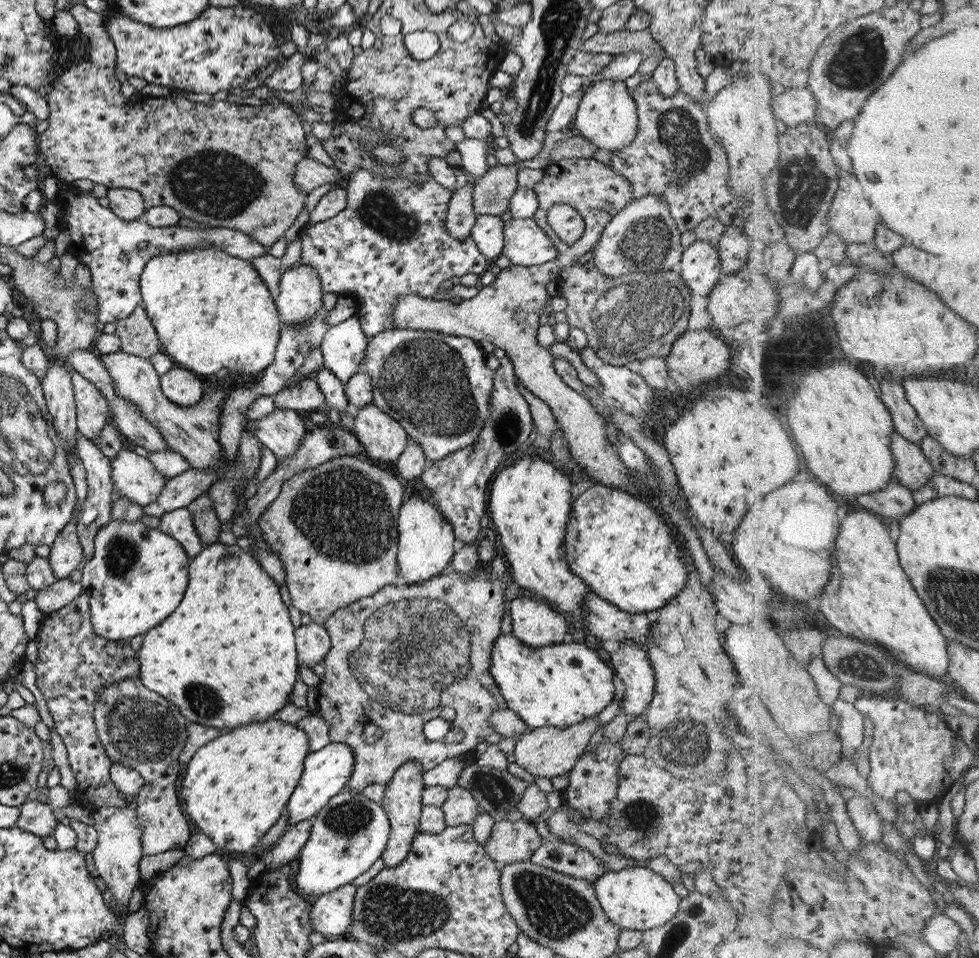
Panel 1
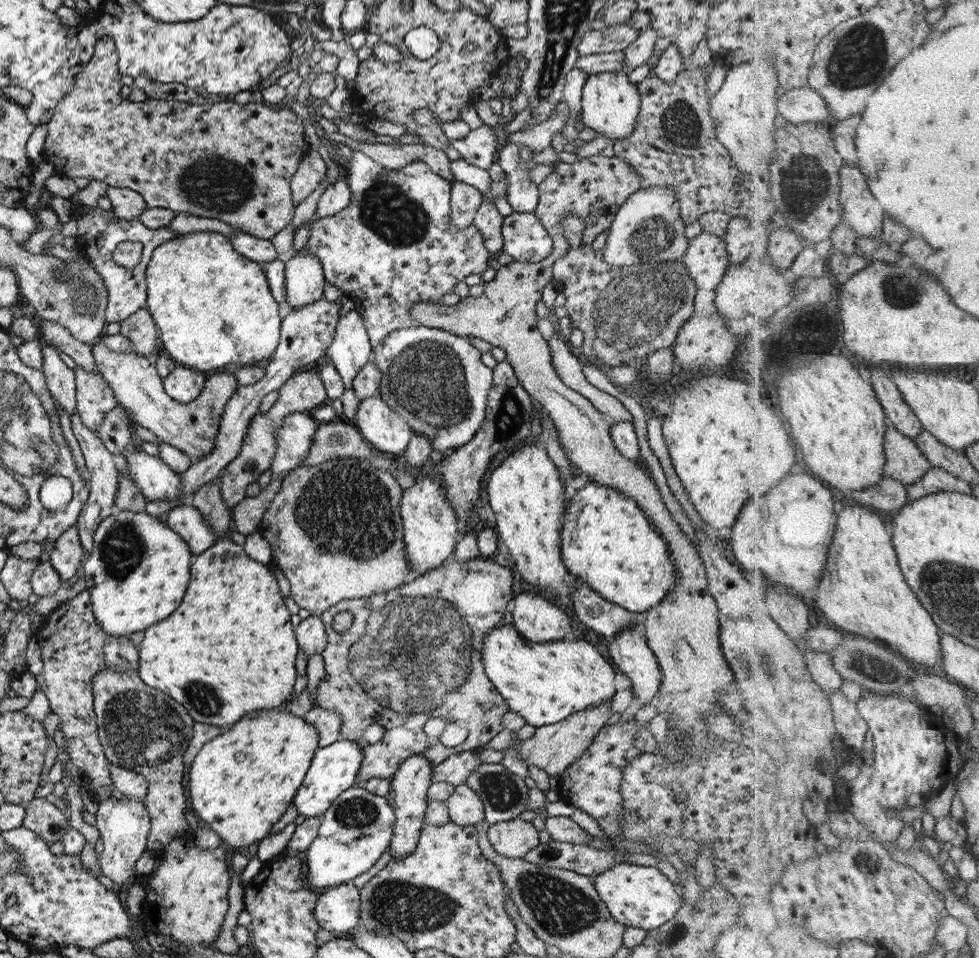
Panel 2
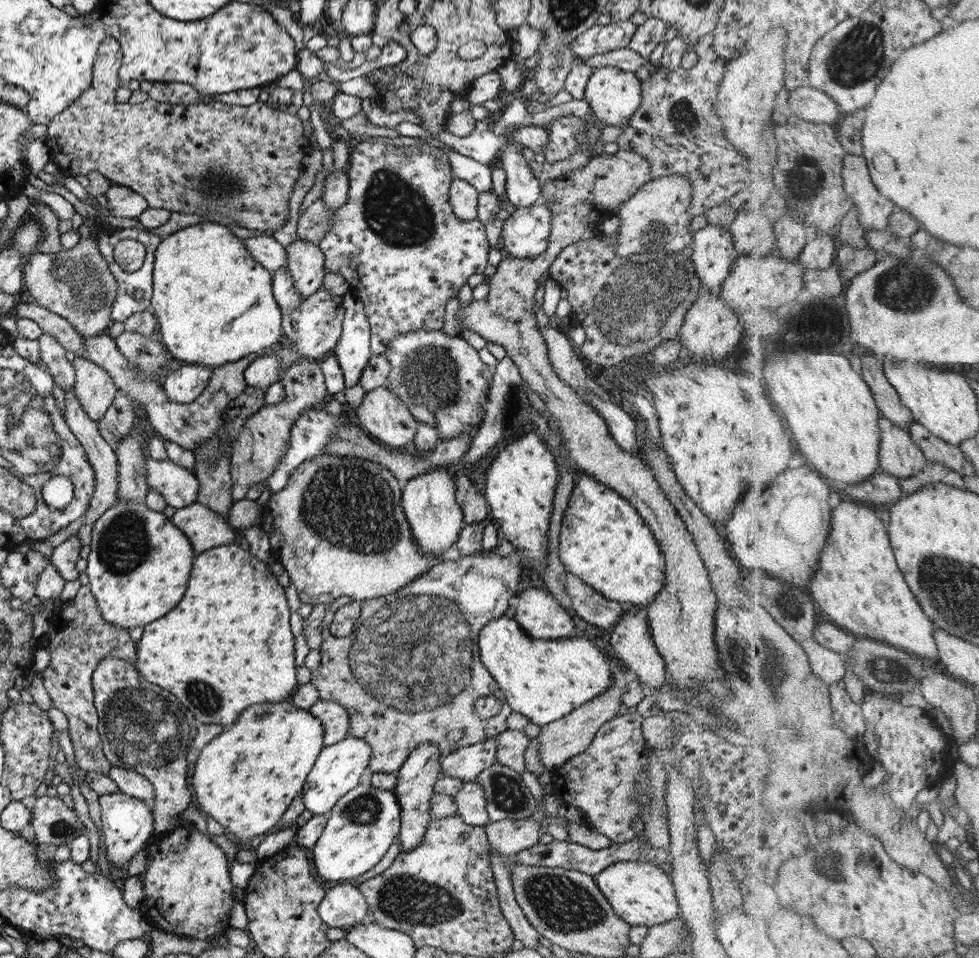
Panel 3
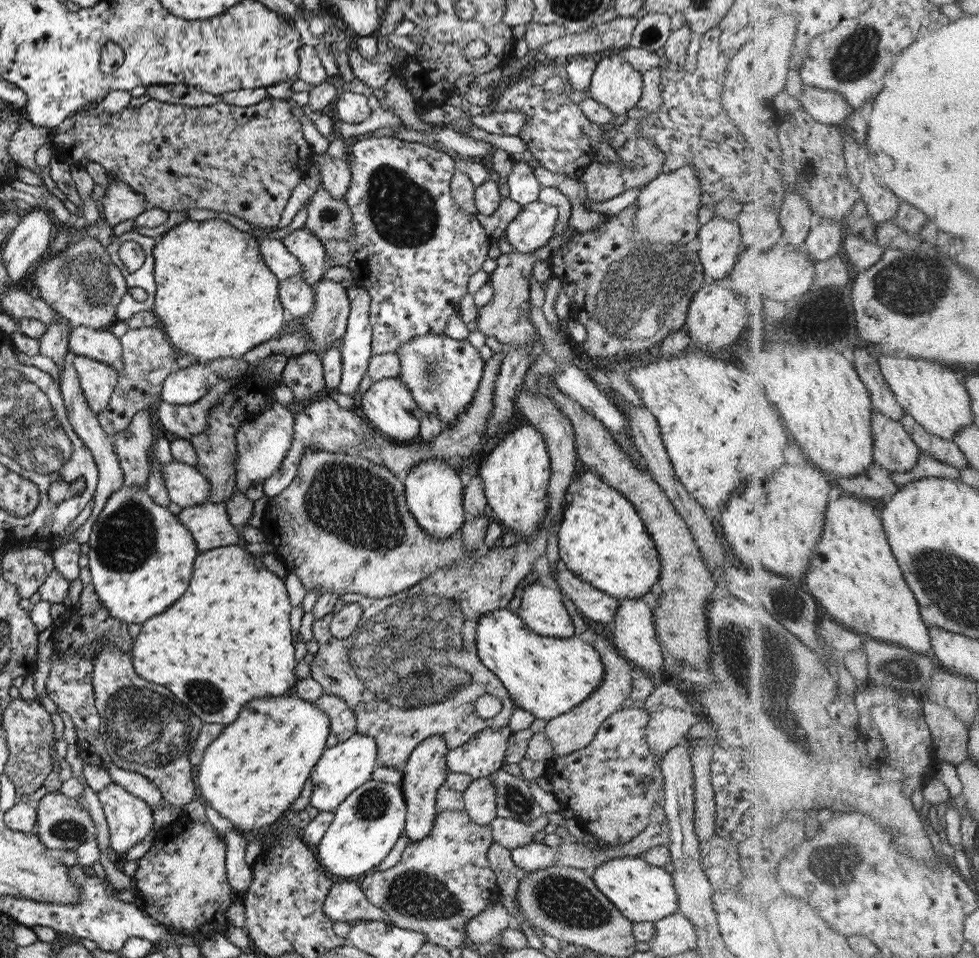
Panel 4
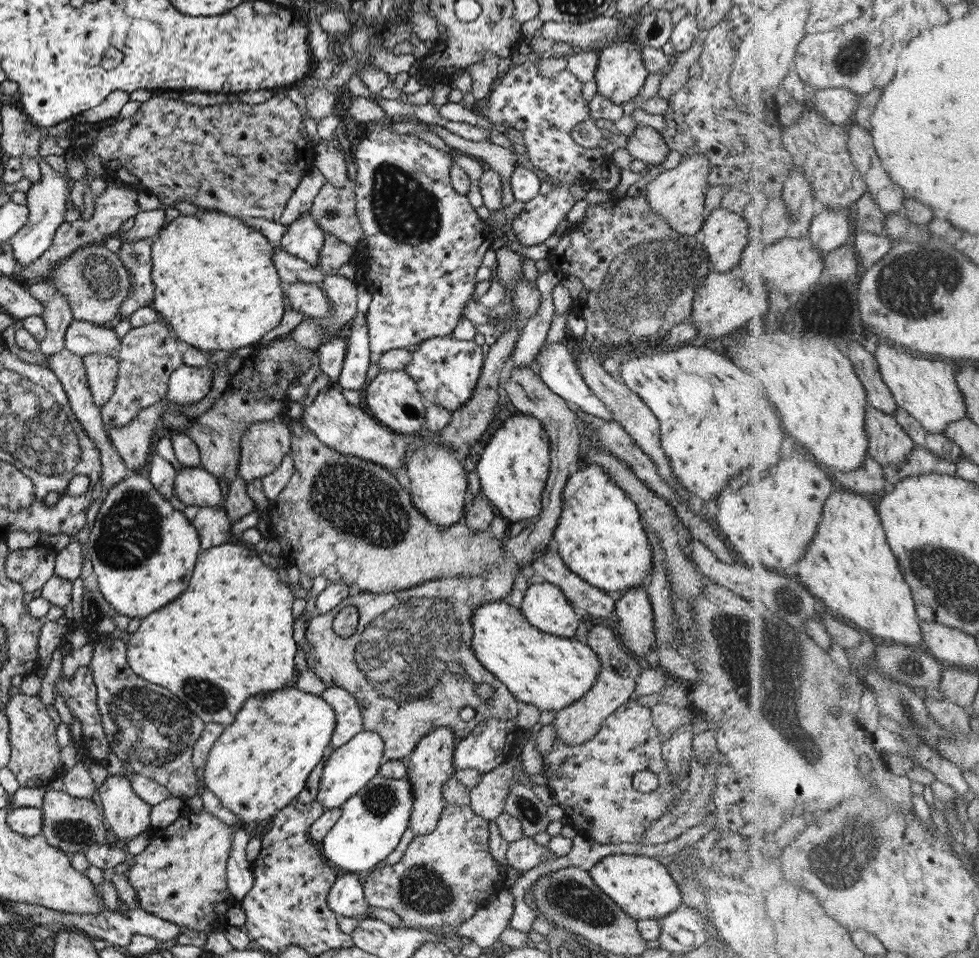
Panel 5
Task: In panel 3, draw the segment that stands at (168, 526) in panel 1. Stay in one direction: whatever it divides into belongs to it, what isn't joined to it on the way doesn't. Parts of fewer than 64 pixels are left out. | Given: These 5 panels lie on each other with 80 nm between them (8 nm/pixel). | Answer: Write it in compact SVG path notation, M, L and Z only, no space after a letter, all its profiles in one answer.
M191 503L175 510L169 520L187 537L195 554L233 542L232 527L214 510L199 503Z

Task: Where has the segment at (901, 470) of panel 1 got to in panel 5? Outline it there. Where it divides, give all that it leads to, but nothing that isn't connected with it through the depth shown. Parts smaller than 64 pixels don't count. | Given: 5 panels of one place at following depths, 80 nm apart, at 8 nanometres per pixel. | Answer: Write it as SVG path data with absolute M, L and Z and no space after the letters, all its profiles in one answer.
M871 404L867 405L866 431L869 454L883 467L902 465L916 445L893 414L887 414Z

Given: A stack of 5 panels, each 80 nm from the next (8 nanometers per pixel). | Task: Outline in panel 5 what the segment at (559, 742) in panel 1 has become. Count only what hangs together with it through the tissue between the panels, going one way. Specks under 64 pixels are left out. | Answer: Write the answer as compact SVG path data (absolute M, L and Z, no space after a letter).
M603 624L588 626L586 632L586 645L599 659L599 672L595 677L593 686L577 700L556 712L555 738L561 739L567 746L575 746L589 740L601 726L601 723L620 706L628 702L629 696L635 689L636 678L643 670L623 646L620 638L611 628Z

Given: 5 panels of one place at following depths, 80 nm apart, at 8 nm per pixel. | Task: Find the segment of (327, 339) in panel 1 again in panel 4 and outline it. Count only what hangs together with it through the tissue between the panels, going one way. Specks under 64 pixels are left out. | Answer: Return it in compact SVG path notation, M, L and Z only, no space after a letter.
M356 284L346 288L350 302L346 320L346 331L339 340L339 356L341 357L340 381L334 392L353 396L367 372L370 353L370 336L372 333L368 321L370 298L367 291Z

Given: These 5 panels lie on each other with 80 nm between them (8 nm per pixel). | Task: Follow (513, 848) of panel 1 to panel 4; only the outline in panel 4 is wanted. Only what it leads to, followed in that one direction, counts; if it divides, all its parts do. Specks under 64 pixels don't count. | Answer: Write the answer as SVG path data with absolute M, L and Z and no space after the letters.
M546 813L527 824L514 818L496 816L488 826L491 830L492 840L510 851L512 848L531 843L533 835L543 831L548 821Z

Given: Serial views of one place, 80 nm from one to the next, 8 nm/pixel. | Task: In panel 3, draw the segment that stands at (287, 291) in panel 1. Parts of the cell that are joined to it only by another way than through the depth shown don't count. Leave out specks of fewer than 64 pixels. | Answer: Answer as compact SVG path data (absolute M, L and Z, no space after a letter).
M296 239L286 246L289 274L292 276L294 287L305 300L321 285L326 273L324 256L316 243Z

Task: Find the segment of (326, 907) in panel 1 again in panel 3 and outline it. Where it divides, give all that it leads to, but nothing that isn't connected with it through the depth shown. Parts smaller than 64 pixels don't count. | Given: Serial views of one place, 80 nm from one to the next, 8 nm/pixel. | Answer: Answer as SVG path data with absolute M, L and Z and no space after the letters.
M341 882L327 886L317 905L319 918L329 927L347 931L369 918L367 901L355 884Z

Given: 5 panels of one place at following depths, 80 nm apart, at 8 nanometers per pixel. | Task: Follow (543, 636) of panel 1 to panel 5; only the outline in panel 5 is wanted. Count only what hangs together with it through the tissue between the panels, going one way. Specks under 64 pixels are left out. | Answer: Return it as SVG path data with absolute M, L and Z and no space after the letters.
M536 580L531 586L527 587L518 610L525 618L526 622L529 622L533 628L537 628L539 632L549 633L553 636L560 636L568 639L574 636L581 620L586 622L584 618L575 615L570 602L565 598L563 592L561 592L557 586L542 580Z

